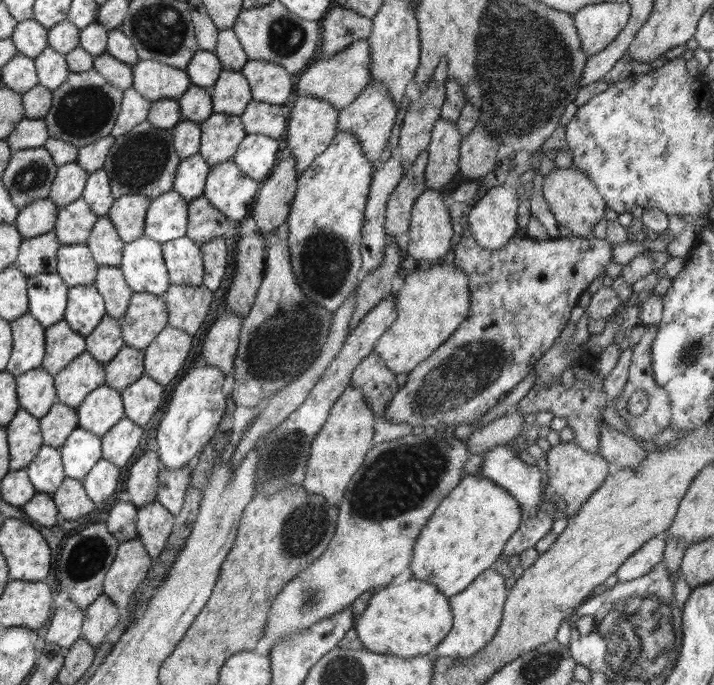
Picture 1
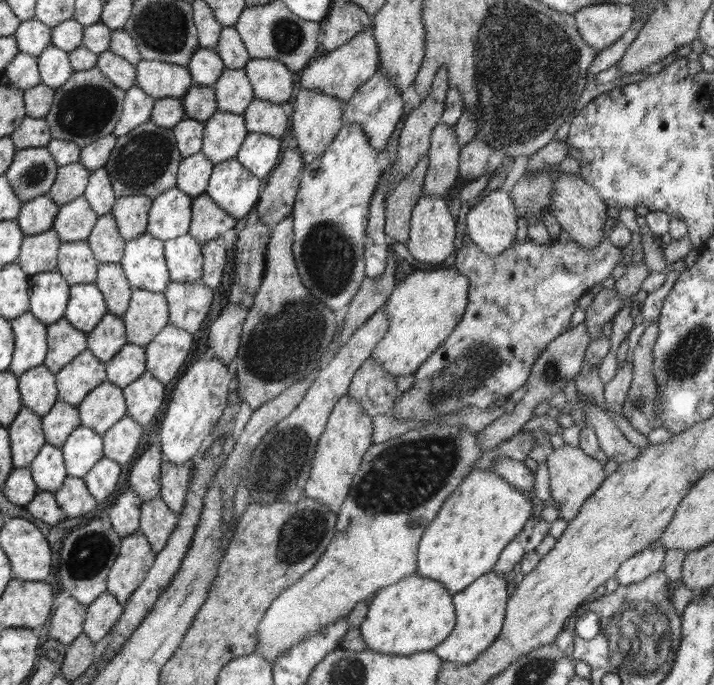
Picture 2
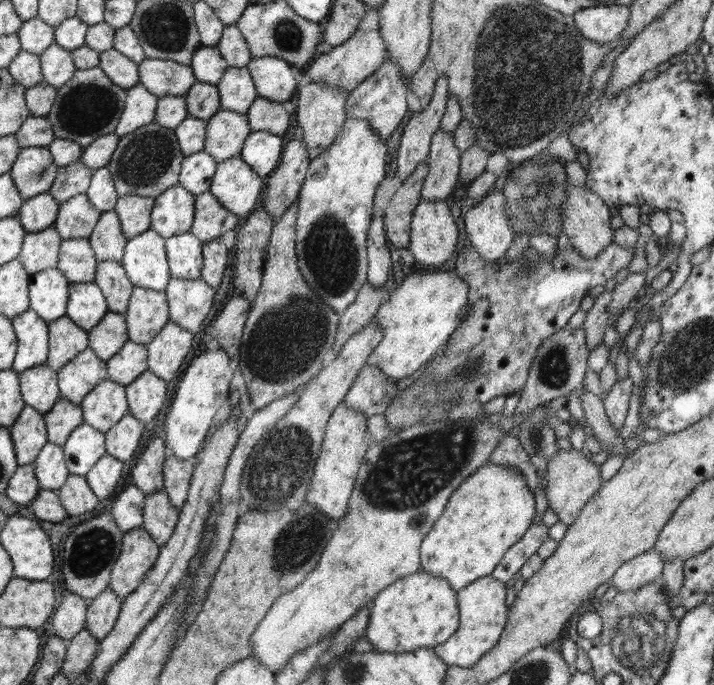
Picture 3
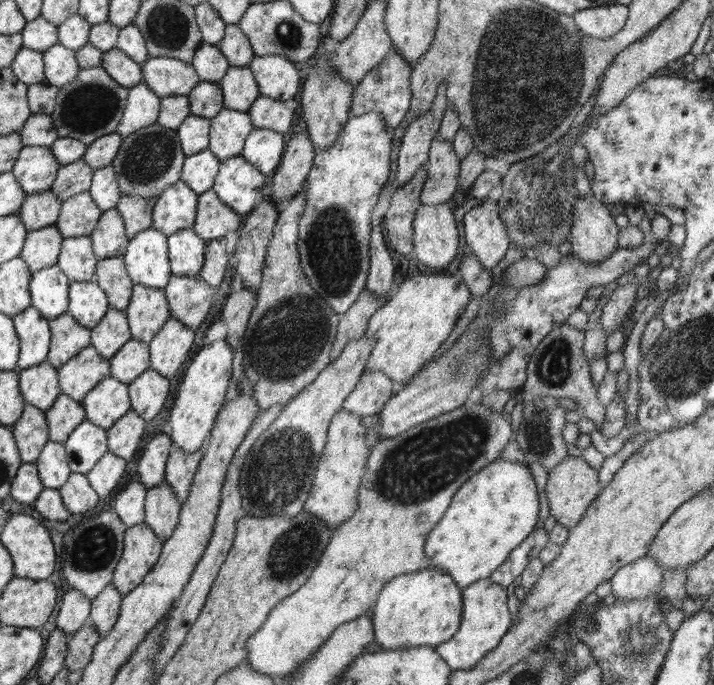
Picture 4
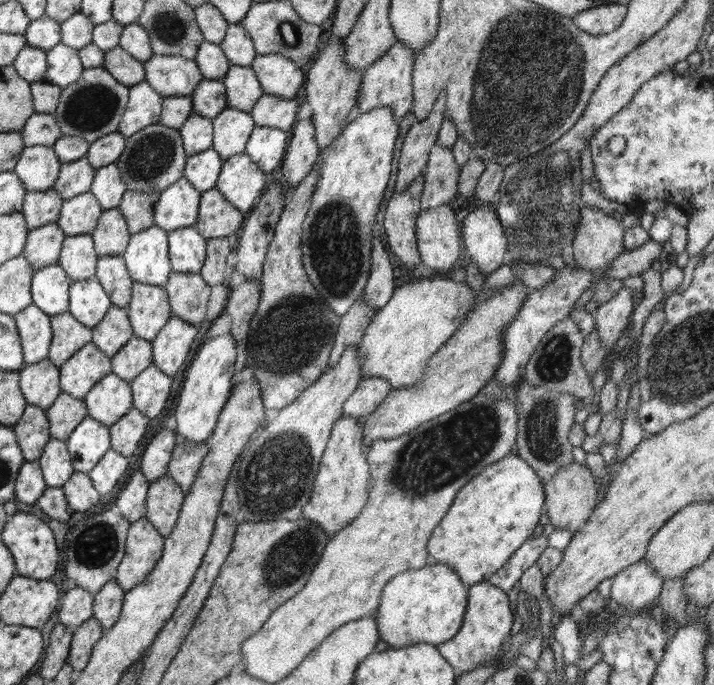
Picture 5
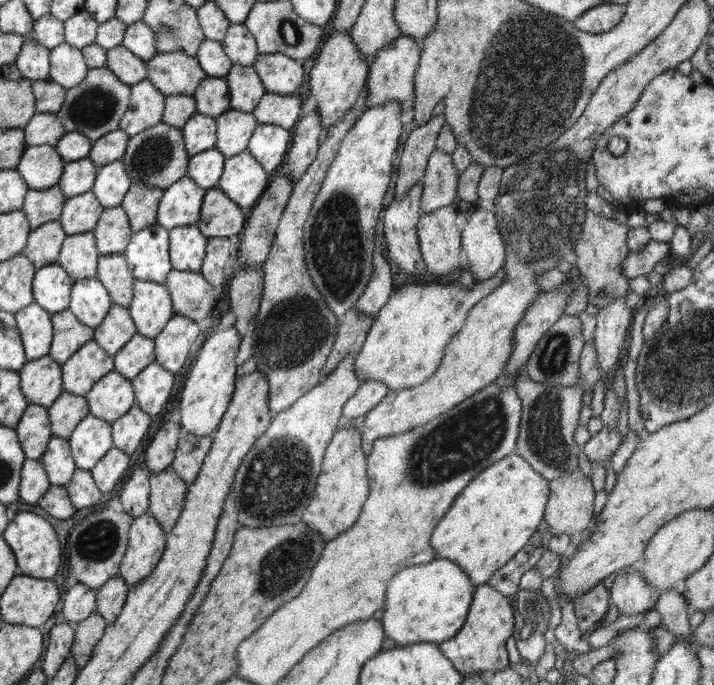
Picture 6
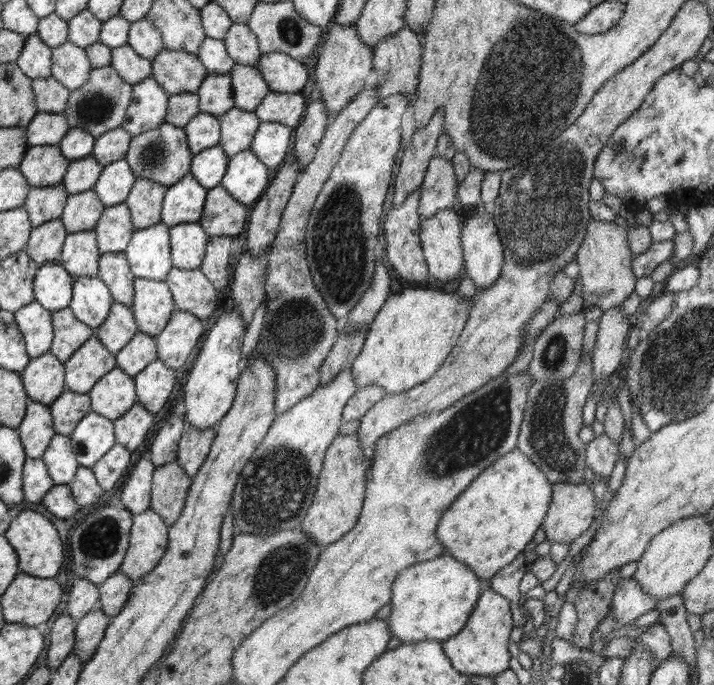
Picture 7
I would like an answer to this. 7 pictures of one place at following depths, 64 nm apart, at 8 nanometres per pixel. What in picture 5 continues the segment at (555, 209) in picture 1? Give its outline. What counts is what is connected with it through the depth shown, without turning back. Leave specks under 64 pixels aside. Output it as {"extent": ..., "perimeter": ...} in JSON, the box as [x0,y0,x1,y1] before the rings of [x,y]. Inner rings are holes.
{"extent":[571,206,624,304],"perimeter":[[[582,206],[580,210],[580,222],[576,228],[576,236],[571,243],[573,246],[574,258],[577,266],[590,270],[597,278],[597,282],[591,287],[590,290],[594,292],[591,300],[604,304],[607,300],[612,300],[612,296],[624,288],[623,279],[611,280],[608,277],[608,270],[612,266],[612,262],[624,252],[624,226],[622,223],[616,221],[611,214],[606,214],[600,208],[592,208],[591,206]]]}

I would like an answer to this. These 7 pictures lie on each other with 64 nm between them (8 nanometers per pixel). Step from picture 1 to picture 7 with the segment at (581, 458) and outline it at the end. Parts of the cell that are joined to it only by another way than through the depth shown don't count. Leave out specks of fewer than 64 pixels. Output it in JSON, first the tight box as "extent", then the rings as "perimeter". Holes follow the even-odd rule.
{"extent":[543,482,597,548],"perimeter":[[[584,482],[552,486],[552,501],[543,521],[545,538],[550,545],[559,543],[569,548],[590,528],[597,504],[593,491]]]}

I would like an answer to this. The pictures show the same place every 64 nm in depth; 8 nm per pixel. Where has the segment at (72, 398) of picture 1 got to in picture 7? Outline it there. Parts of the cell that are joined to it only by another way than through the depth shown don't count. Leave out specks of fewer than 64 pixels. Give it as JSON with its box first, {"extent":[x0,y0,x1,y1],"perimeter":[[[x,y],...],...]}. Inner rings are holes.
{"extent":[64,334,115,393],"perimeter":[[[93,334],[64,363],[65,390],[88,393],[98,379],[114,367],[115,355]]]}

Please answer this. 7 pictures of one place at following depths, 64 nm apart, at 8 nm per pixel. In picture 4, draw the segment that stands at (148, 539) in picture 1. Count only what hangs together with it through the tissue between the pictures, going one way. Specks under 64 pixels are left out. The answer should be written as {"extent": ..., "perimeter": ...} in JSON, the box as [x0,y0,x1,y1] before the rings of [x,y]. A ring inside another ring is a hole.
{"extent":[145,481,183,543],"perimeter":[[[164,481],[147,490],[145,497],[145,524],[154,530],[156,537],[164,543],[179,524],[183,505],[172,486]]]}

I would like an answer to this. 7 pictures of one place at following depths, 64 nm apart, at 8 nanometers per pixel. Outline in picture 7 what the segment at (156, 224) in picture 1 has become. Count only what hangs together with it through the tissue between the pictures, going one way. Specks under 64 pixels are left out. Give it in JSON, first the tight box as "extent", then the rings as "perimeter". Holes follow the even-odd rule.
{"extent":[162,173,209,228],"perimeter":[[[192,173],[170,185],[162,202],[162,222],[168,228],[180,223],[199,222],[209,189]]]}

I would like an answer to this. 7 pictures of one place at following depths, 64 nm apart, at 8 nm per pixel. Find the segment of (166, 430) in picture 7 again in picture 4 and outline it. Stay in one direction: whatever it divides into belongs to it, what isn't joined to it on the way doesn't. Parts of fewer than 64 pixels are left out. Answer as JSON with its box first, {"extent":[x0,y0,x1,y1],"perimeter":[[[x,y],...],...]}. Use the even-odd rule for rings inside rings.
{"extent":[137,433,172,490],"perimeter":[[[167,433],[154,436],[147,444],[137,467],[138,478],[147,490],[165,481],[166,460],[172,445],[172,437]]]}

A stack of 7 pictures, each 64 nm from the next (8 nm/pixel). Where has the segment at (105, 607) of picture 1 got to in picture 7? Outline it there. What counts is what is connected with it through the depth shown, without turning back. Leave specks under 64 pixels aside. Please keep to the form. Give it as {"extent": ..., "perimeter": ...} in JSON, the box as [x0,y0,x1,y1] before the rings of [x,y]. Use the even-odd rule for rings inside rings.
{"extent":[98,572,134,618],"perimeter":[[[122,572],[111,574],[103,583],[98,583],[98,607],[109,618],[116,617],[120,612],[134,586],[133,580]]]}

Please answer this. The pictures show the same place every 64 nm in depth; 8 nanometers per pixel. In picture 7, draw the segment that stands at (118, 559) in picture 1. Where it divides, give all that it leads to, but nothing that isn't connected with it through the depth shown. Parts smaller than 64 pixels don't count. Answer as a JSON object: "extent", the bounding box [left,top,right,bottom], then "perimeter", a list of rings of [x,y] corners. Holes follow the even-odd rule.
{"extent":[119,508,168,582],"perimeter":[[[150,508],[141,514],[134,515],[130,545],[119,572],[139,582],[167,553],[168,532],[167,523]]]}

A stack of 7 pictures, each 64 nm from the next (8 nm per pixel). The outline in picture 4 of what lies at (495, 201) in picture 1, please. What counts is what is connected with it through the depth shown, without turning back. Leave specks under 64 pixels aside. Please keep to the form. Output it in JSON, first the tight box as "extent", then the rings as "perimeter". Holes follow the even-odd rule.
{"extent":[464,199,510,270],"perimeter":[[[484,199],[482,205],[464,215],[464,238],[467,251],[478,258],[478,262],[491,270],[504,258],[510,248],[510,236],[498,214],[498,202]]]}

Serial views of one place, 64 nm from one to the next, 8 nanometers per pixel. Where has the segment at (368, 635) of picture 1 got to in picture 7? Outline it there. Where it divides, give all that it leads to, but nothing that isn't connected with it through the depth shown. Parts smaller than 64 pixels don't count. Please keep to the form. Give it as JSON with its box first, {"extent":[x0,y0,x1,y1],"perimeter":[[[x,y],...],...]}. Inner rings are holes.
{"extent":[387,554,482,644],"perimeter":[[[449,554],[404,568],[392,582],[392,614],[387,619],[390,635],[404,644],[428,639],[445,641],[464,628],[480,598],[480,592],[482,579],[468,565]]]}

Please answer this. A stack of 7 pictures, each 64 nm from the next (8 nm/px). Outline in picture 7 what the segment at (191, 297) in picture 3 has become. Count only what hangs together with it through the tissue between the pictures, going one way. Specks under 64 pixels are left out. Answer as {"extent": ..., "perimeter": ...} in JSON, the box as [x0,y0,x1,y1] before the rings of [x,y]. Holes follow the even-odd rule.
{"extent":[165,266,219,322],"perimeter":[[[173,266],[165,284],[172,293],[176,310],[190,312],[203,322],[207,321],[210,314],[214,314],[219,290],[214,288],[199,268],[188,270]]]}

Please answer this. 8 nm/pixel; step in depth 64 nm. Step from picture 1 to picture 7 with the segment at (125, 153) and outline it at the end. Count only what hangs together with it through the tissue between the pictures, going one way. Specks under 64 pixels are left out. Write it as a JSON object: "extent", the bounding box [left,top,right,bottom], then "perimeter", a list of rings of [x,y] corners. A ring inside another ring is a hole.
{"extent":[124,122,193,187],"perimeter":[[[164,122],[154,130],[132,137],[124,159],[128,161],[136,178],[142,177],[169,187],[190,173],[193,156],[187,139],[184,128]]]}

